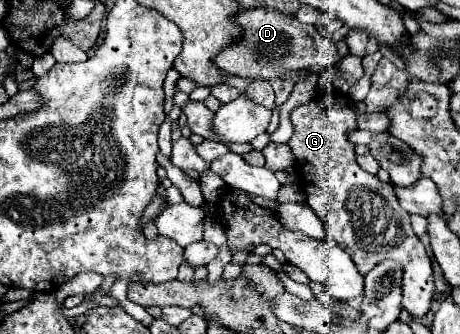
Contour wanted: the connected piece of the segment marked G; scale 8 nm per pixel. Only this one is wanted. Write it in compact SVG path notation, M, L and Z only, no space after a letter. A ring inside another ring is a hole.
M382 57L372 75L370 93L362 103L354 103L340 93L330 93L296 107L290 115L294 135L288 145L296 157L296 173L302 173L306 203L322 219L328 237L352 255L352 261L362 275L368 275L376 263L386 259L398 261L402 265L402 307L412 317L424 317L434 295L430 257L426 255L422 241L414 235L410 215L400 207L392 185L362 171L356 163L354 145L346 139L346 133L356 129L358 113L390 107L400 93L404 93L406 85L406 73L392 59Z

